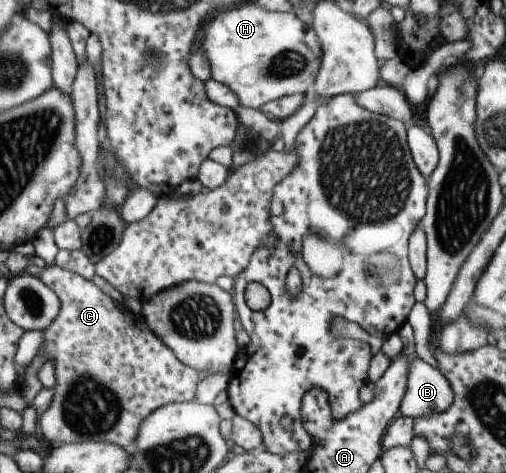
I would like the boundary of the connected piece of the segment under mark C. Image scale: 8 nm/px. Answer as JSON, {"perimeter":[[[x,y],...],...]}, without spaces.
{"perimeter":[[[55,263],[41,269],[37,277],[59,298],[59,314],[43,329],[43,342],[37,348],[45,360],[53,360],[55,379],[53,398],[37,422],[38,439],[53,444],[98,441],[124,448],[135,440],[139,422],[151,412],[167,403],[193,400],[198,373],[175,358],[175,354],[147,328],[139,313],[120,306],[92,281]]]}

